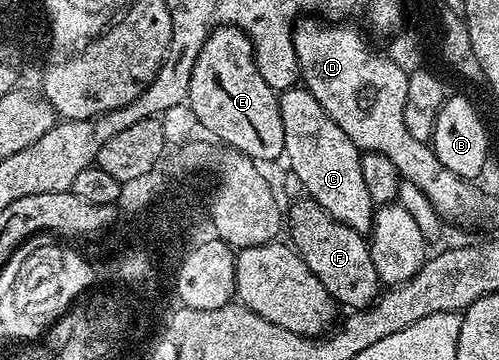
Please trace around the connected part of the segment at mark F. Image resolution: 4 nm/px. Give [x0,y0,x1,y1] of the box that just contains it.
[286,198,382,310]

